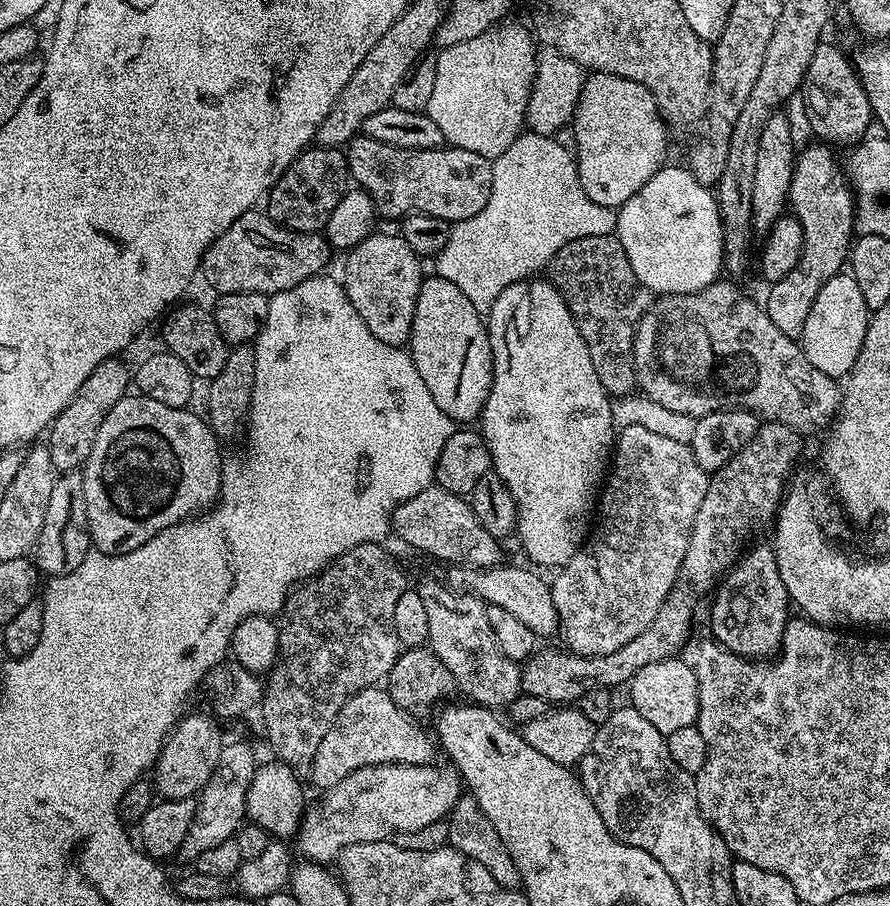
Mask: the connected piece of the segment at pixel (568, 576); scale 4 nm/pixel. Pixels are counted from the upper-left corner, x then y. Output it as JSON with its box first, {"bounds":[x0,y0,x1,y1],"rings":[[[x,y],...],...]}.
{"bounds":[550,426,709,656],"rings":[[[642,426],[619,429],[610,467],[598,496],[598,519],[578,551],[550,580],[554,610],[560,619],[558,632],[561,637],[564,635],[569,653],[582,656],[610,654],[649,626],[677,583],[694,514],[698,512],[709,479],[709,473],[694,462],[692,451],[686,444],[653,434]]]}

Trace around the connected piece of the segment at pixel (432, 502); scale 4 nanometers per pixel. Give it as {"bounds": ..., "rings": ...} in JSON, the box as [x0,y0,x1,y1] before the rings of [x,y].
{"bounds":[390,486,501,568],"rings":[[[430,486],[414,498],[399,501],[392,509],[390,528],[404,544],[433,556],[436,560],[445,560],[445,565],[470,568],[490,568],[501,559],[498,541],[474,518],[471,503],[463,496],[450,494],[450,490],[442,490],[438,486]]]}

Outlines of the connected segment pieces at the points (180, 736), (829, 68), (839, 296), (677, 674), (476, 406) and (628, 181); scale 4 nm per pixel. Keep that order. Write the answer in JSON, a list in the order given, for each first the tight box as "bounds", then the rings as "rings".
[{"bounds":[150,712,222,800],"rings":[[[196,712],[193,716],[187,716],[168,733],[160,757],[150,772],[155,791],[166,800],[192,800],[206,786],[210,774],[214,774],[214,766],[222,747],[220,728],[206,713]]]},{"bounds":[802,42,873,146],"rings":[[[821,42],[814,50],[810,66],[805,72],[802,96],[803,94],[804,112],[808,115],[808,124],[817,141],[832,146],[852,146],[869,131],[868,127],[873,127],[870,98],[866,98],[866,90],[856,75],[853,61],[849,57],[847,60],[843,50],[836,44]]]},{"bounds":[798,270,870,378],"rings":[[[842,270],[830,278],[822,290],[818,290],[818,298],[814,298],[814,306],[810,306],[810,315],[806,318],[806,326],[798,343],[804,349],[806,358],[818,366],[822,374],[833,378],[847,377],[862,350],[869,319],[870,309],[866,306],[866,298],[862,298],[858,282],[854,282],[852,275]]]},{"bounds":[626,658,698,738],"rings":[[[673,658],[651,662],[648,666],[642,667],[626,683],[628,690],[627,703],[654,730],[658,730],[667,738],[674,734],[674,730],[682,730],[682,726],[695,724],[698,718],[698,684],[696,675],[692,669],[691,663],[683,658]]]},{"bounds":[410,274,492,422],"rings":[[[437,274],[429,275],[420,282],[418,302],[414,306],[412,319],[410,355],[426,390],[430,390],[434,402],[438,402],[438,410],[445,412],[454,422],[475,421],[479,417],[492,385],[492,351],[488,341],[488,330],[482,313],[474,308],[470,299],[466,298],[453,282],[448,282],[446,278]]]},{"bounds":[571,72,669,210],"rings":[[[592,72],[580,91],[571,132],[576,139],[574,157],[582,190],[598,206],[618,210],[654,178],[659,168],[665,167],[669,129],[656,111],[650,90],[630,78]]]}]

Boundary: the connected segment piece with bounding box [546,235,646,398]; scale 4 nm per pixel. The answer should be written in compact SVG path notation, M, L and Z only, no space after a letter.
M615 235L584 237L581 240L570 241L564 248L558 250L548 264L546 276L566 302L578 326L578 334L590 350L598 382L602 382L604 391L612 398L633 395L638 385L636 371L632 365L632 339L636 336L636 323L646 311L646 303L644 304L646 292L636 280L634 270L630 266L630 258L626 258L626 250L622 250L622 242L617 240Z

